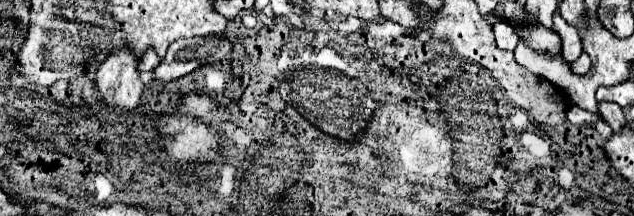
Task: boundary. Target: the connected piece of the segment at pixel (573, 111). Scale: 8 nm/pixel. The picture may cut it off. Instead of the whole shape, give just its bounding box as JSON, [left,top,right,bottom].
[566,106,601,126]

